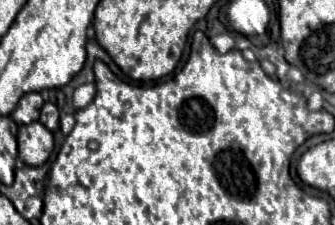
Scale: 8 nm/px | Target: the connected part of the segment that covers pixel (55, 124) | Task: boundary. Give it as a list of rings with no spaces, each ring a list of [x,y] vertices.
[[[47,102],[47,104],[41,108],[41,118],[39,118],[39,122],[45,124],[51,132],[55,132],[55,130],[59,128],[59,110],[57,110],[57,106]]]

